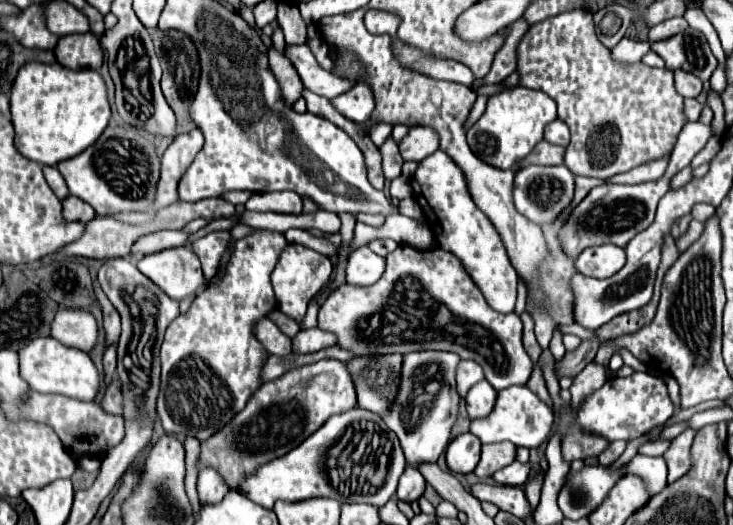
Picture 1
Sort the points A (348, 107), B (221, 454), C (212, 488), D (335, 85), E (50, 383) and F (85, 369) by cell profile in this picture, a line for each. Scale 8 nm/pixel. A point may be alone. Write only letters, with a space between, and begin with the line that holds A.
A
B
C
D
E F

